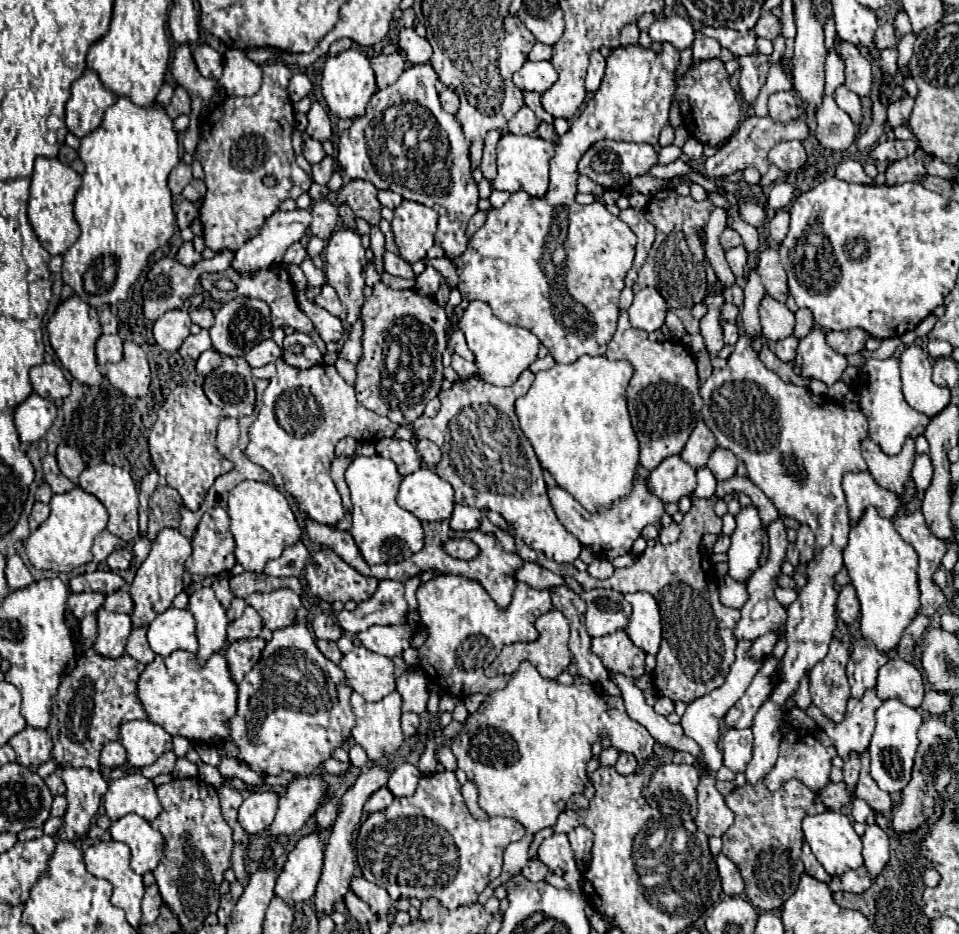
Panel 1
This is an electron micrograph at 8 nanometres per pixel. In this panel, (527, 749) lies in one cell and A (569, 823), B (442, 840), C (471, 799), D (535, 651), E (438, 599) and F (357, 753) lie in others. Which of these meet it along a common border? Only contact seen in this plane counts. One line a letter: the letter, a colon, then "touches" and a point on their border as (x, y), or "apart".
A: touches (557, 816)
B: touches (509, 817)
C: touches (478, 796)
D: touches (535, 668)
E: touches (492, 692)
F: apart

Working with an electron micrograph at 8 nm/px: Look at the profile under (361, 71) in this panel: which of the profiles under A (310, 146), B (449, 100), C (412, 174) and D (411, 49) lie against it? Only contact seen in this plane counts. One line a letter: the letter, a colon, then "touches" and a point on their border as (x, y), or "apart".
A: apart
B: apart
C: touches (367, 105)
D: apart

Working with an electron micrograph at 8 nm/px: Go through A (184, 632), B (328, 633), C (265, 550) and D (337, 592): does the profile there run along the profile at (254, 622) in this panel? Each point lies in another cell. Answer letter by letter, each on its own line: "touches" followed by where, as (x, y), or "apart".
A: apart
B: apart
C: apart
D: apart

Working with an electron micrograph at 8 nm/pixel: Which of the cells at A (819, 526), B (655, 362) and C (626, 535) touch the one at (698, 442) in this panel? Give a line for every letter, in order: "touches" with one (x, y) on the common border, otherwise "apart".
A: touches (709, 430)
B: touches (687, 440)
C: apart

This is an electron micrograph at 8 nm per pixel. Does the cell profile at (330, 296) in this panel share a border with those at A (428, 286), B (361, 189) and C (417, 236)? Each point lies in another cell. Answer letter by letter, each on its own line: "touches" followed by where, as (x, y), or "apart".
A: apart
B: apart
C: apart

